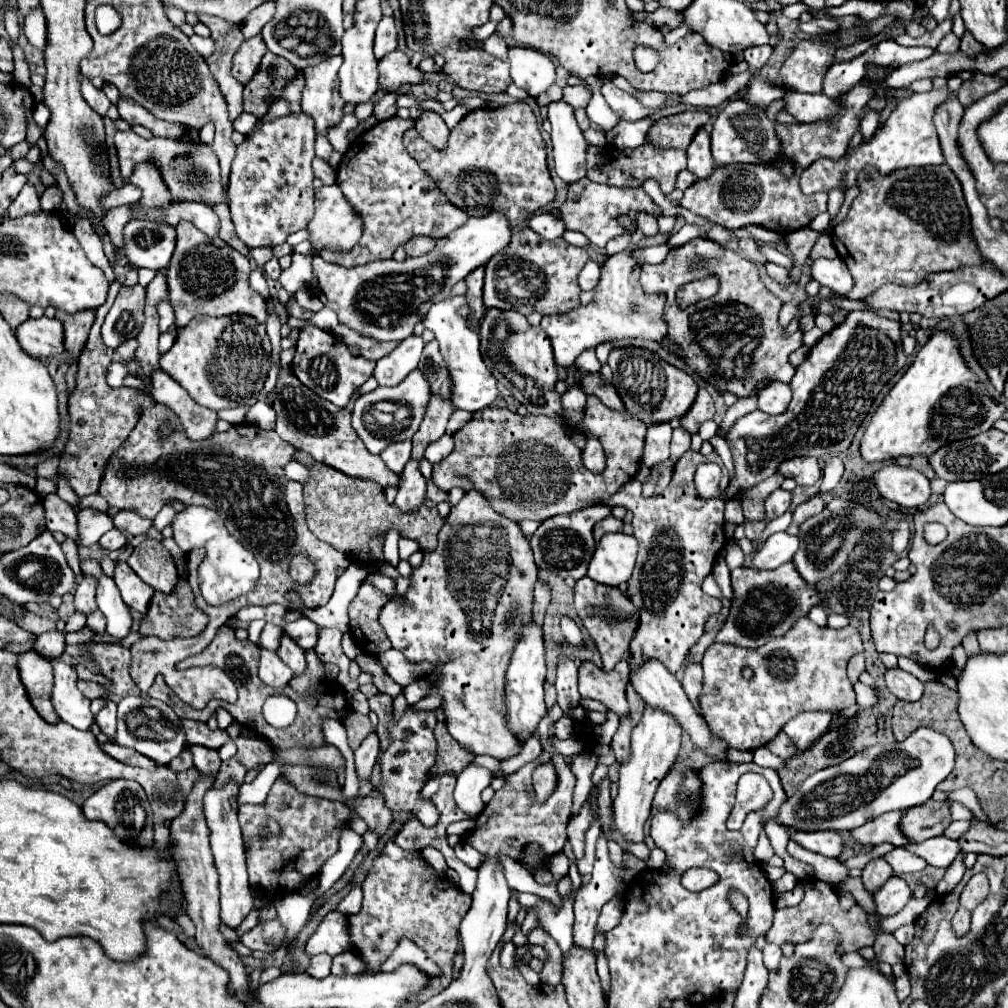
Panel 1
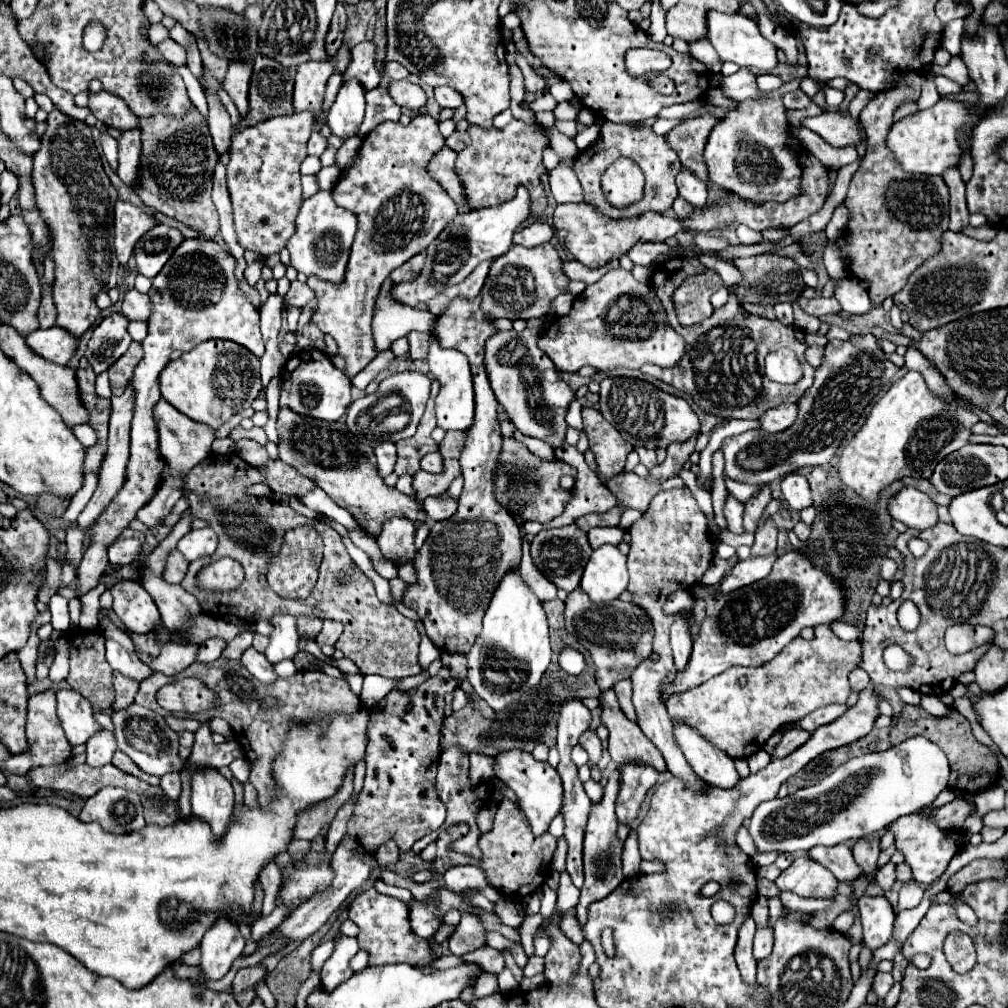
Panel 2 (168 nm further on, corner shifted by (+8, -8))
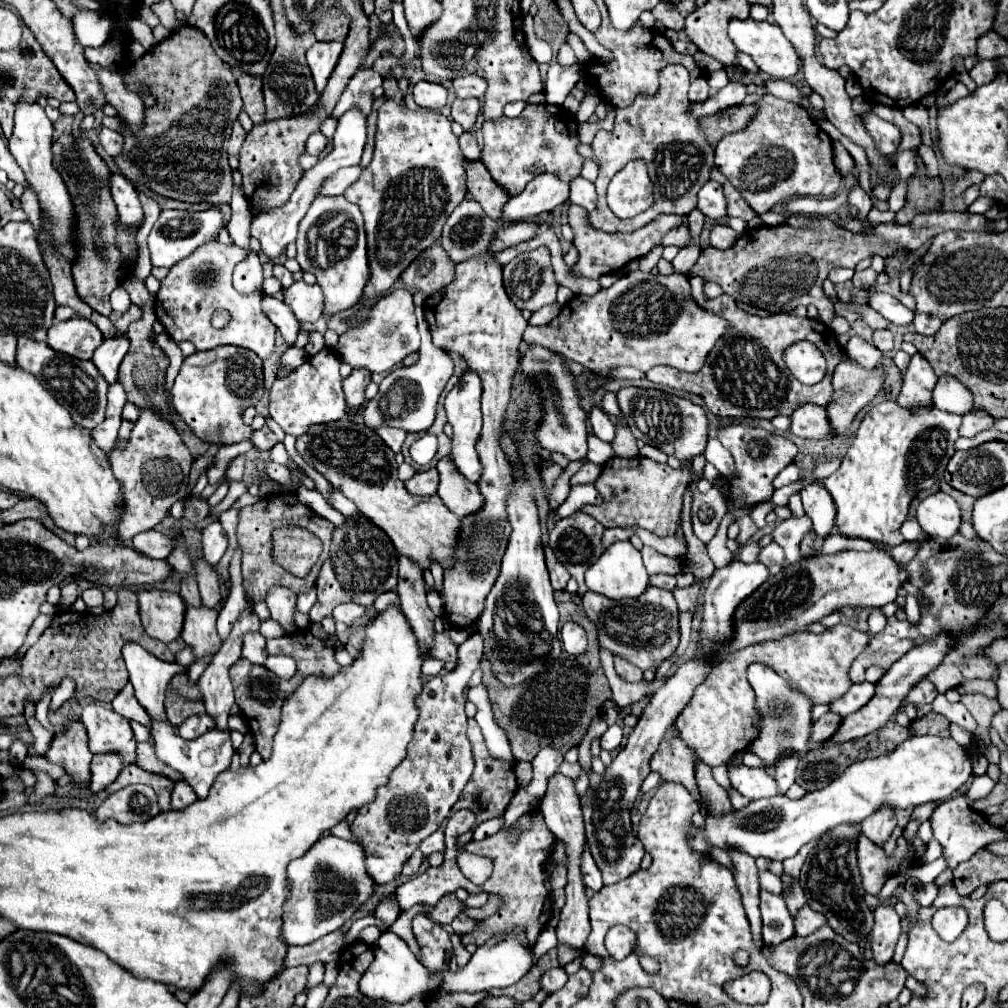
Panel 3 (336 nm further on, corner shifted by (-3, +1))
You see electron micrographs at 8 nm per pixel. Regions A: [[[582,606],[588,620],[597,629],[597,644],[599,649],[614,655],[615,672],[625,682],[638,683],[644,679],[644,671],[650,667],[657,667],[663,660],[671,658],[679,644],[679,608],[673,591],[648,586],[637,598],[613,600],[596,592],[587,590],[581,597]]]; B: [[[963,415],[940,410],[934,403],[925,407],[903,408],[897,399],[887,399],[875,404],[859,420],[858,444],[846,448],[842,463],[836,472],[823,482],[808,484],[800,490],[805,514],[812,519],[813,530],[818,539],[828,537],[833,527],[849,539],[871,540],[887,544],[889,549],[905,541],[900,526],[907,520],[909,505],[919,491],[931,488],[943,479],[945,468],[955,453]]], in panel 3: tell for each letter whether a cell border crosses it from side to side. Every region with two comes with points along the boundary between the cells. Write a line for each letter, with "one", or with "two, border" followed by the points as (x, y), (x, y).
A: two, border (615, 657), (617, 655), (643, 671)
B: two, border (822, 482), (823, 487), (831, 496), (835, 505), (835, 526)

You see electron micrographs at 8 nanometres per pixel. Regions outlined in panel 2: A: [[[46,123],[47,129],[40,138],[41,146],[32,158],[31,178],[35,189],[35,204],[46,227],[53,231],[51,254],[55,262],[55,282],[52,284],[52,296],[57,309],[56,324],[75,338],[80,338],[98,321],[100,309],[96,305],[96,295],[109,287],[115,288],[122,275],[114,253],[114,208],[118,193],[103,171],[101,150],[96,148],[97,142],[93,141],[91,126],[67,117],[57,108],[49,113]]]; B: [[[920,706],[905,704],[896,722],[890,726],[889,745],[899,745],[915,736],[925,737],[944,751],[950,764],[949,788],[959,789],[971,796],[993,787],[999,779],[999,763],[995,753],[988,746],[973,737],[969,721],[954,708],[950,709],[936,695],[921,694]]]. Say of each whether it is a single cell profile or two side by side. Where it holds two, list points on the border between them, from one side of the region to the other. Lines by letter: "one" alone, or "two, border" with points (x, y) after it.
A: one
B: two, border (920, 706), (938, 718), (949, 715), (951, 709)

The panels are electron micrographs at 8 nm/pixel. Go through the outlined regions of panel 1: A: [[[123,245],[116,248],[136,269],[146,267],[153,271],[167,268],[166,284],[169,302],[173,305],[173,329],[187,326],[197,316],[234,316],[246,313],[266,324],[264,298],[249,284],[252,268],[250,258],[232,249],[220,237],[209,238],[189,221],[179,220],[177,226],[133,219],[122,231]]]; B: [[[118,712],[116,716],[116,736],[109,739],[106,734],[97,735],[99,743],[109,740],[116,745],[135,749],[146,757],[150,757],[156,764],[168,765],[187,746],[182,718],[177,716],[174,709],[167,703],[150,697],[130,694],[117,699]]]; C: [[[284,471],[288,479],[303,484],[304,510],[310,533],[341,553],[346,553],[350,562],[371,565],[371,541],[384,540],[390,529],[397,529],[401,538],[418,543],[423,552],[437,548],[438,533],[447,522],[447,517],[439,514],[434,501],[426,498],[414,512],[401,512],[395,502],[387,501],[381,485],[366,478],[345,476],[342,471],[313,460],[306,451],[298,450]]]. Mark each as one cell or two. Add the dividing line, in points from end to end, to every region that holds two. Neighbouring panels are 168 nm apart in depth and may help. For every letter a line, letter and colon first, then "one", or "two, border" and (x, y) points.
A: two, border (174, 226), (175, 243), (167, 268)
B: one
C: two, border (294, 460), (299, 460), (309, 467), (309, 477), (302, 483)

